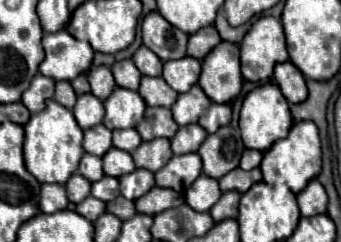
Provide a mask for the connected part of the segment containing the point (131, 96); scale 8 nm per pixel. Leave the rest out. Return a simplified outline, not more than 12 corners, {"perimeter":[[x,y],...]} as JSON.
{"perimeter":[[116,87],[104,101],[104,125],[128,129],[142,121],[146,103]]}

